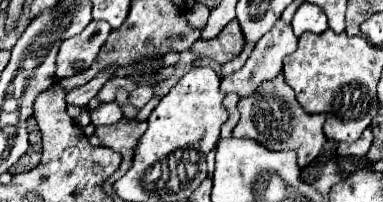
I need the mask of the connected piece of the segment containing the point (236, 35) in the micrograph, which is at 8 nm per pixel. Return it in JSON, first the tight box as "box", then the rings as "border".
{"box":[192,20,246,64],"border":[[[232,20],[214,40],[198,40],[192,50],[198,56],[208,56],[220,64],[226,64],[234,58],[238,58],[238,54],[244,50],[246,42],[244,42],[244,34],[240,30],[238,20]]]}

